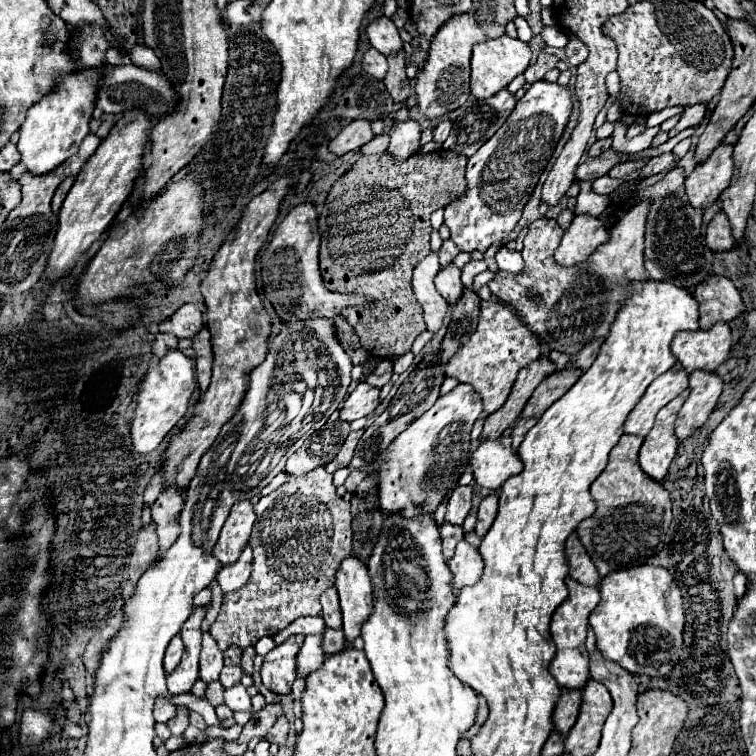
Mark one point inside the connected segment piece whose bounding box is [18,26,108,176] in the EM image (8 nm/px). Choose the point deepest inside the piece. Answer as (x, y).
(54, 128)

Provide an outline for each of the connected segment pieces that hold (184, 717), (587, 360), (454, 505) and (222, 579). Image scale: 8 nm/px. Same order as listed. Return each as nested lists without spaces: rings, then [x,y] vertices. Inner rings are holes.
[[[178,706],[178,714],[166,724],[168,728],[170,728],[170,732],[172,732],[172,736],[178,736],[178,734],[182,734],[186,728],[188,728],[188,708],[182,708],[182,706]]]
[[[594,340],[594,342],[586,344],[586,346],[578,352],[578,356],[576,356],[576,360],[574,360],[574,364],[576,364],[578,370],[584,372],[584,370],[588,370],[588,368],[592,366],[592,362],[594,362],[594,358],[596,358],[596,354],[598,354],[600,344],[602,344],[602,340]]]
[[[456,486],[450,494],[450,500],[448,500],[446,522],[462,526],[470,508],[472,508],[472,486]]]
[[[248,546],[234,564],[226,564],[220,568],[216,582],[220,584],[222,594],[228,594],[228,592],[242,588],[250,578],[250,570],[252,570],[252,550]]]

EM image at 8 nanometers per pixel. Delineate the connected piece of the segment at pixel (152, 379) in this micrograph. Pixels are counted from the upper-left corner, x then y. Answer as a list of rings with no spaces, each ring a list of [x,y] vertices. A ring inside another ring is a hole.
[[[180,350],[168,352],[166,358],[158,362],[154,370],[148,370],[142,388],[138,394],[138,404],[134,410],[134,420],[132,420],[132,444],[136,452],[148,454],[160,446],[164,436],[178,424],[178,420],[186,414],[190,394],[196,388],[196,378],[194,378],[194,366],[192,358],[184,356]]]

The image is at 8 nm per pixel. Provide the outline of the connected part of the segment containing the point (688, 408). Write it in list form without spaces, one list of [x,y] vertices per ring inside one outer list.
[[[694,370],[690,374],[690,396],[678,412],[676,436],[678,440],[688,438],[696,428],[700,428],[716,406],[722,392],[722,378],[706,370]]]

